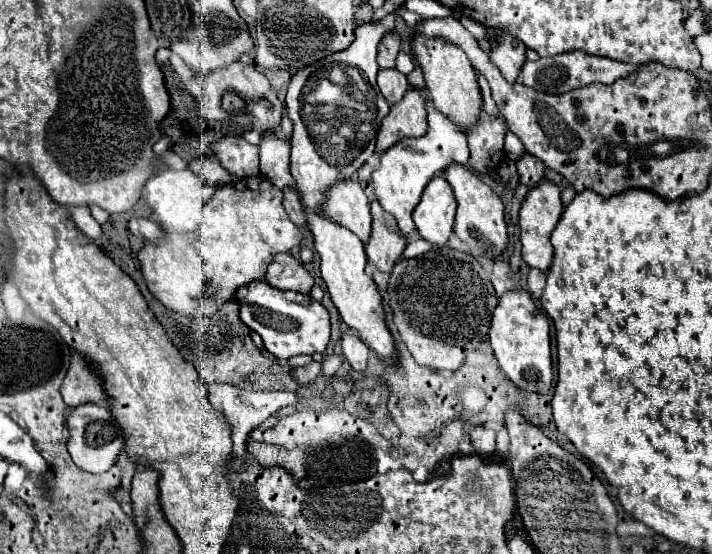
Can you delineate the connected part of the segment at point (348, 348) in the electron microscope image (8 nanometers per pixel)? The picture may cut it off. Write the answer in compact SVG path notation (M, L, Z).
M342 335L342 351L356 373L362 373L366 369L368 347L356 335Z

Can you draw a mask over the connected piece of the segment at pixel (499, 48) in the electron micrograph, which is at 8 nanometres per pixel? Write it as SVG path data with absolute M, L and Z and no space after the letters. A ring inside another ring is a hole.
M502 37L502 41L496 41L496 47L490 51L490 61L500 69L508 83L516 83L526 61L526 45L516 37Z

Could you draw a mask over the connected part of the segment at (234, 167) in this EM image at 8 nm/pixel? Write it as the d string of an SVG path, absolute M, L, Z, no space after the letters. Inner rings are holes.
M224 135L220 141L210 145L212 155L222 163L224 169L238 177L260 175L258 147L246 143L242 137Z

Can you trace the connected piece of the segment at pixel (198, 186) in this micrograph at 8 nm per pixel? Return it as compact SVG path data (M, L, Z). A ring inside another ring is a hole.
M158 169L146 181L146 187L144 187L144 193L142 193L142 201L146 201L146 205L152 209L152 213L158 217L158 223L166 231L184 233L184 231L194 231L198 227L200 211L210 201L214 191L216 191L214 185L206 183L200 175L194 175L188 169L184 169L184 171Z

